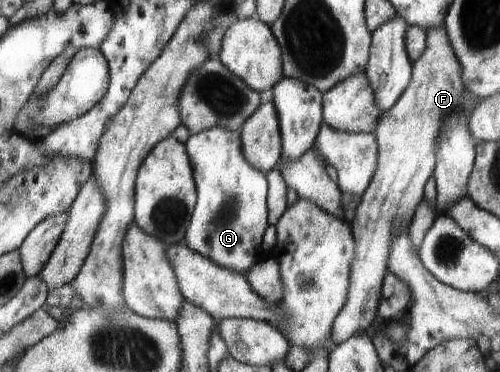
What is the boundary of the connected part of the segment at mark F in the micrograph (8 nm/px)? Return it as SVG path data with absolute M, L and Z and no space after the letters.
M444 25L427 28L426 46L422 56L413 63L412 80L408 88L401 94L392 109L387 110L380 118L380 124L374 129L377 142L377 167L368 185L361 194L361 199L355 217L351 224L352 231L357 242L355 258L351 267L351 286L348 294L348 302L333 322L332 334L337 346L350 340L354 335L367 331L372 324L377 310L380 308L381 290L384 288L385 274L388 272L389 250L391 242L412 221L413 214L424 200L424 184L435 172L439 137L448 120L463 119L468 123L472 111L481 104L482 98L471 93L463 83L463 68L455 54L455 48L451 43L450 34Z

